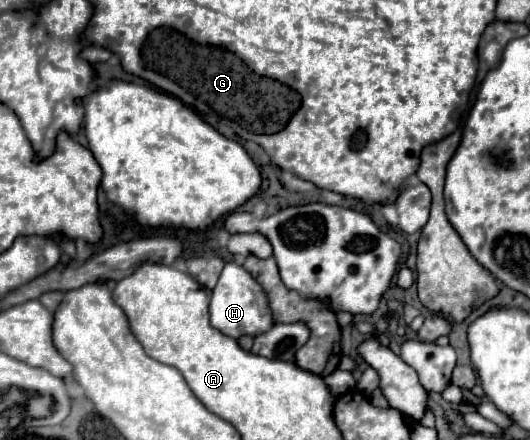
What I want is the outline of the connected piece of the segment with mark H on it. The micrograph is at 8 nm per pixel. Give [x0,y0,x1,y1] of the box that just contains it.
[209,261,275,339]

